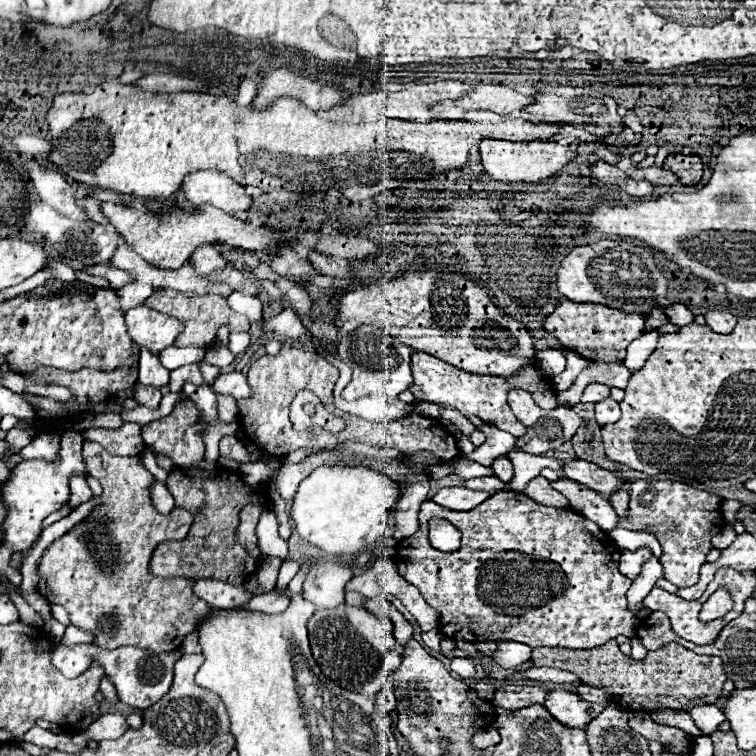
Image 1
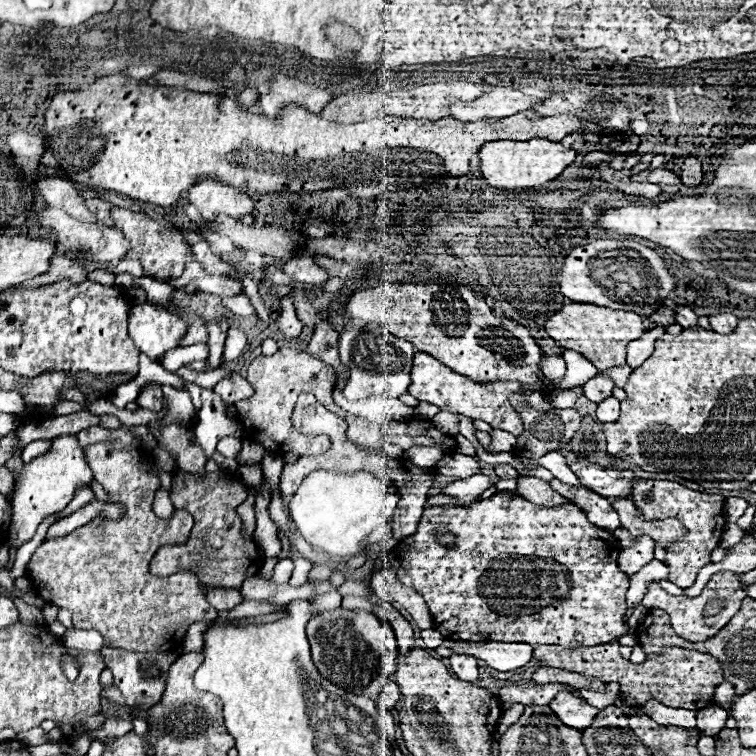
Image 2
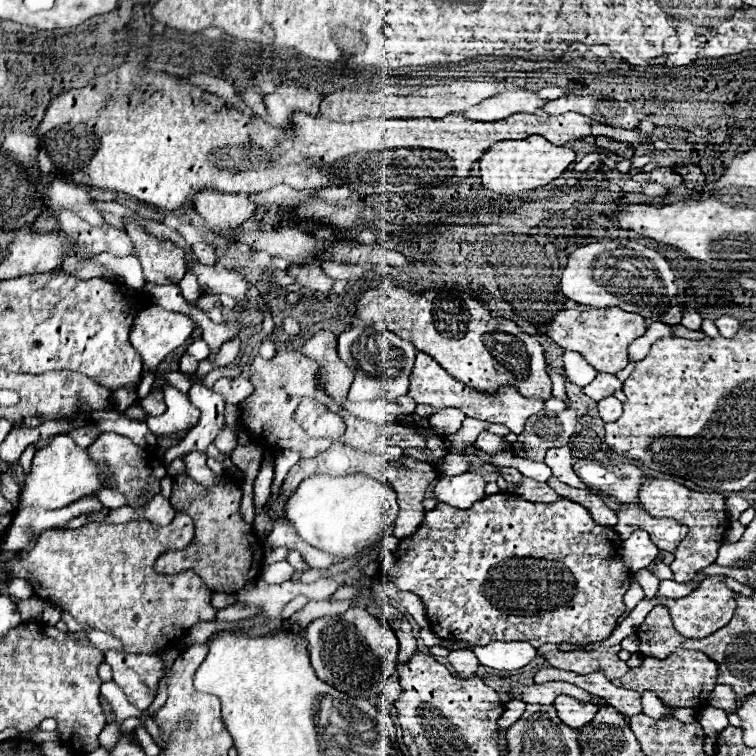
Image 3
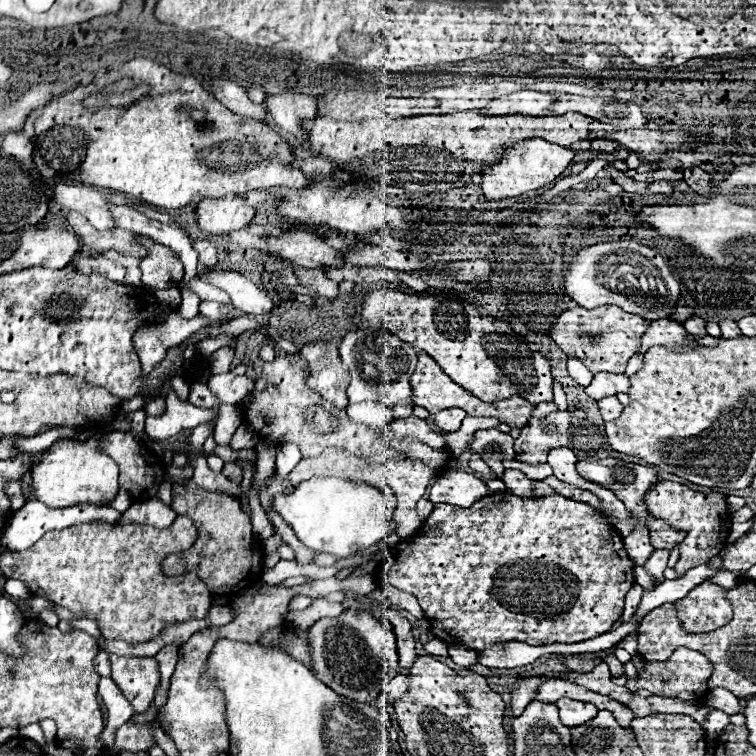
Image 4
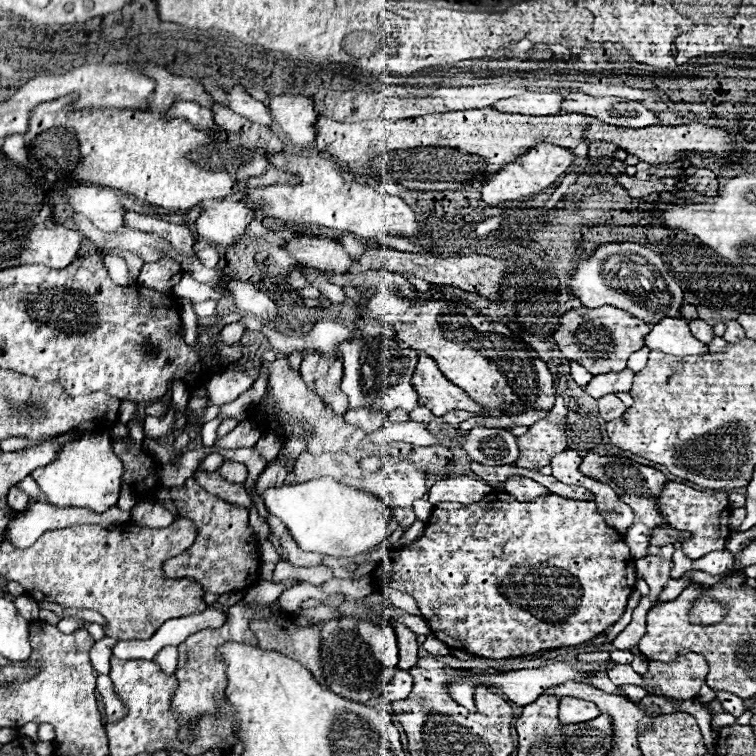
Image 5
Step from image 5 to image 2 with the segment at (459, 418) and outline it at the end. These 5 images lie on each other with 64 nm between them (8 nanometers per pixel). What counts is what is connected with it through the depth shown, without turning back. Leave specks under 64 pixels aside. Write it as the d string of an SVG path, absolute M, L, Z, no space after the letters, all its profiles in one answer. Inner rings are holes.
M441 410L436 416L434 416L432 424L434 424L438 430L446 432L446 434L452 434L452 436L458 434L458 418L455 413Z

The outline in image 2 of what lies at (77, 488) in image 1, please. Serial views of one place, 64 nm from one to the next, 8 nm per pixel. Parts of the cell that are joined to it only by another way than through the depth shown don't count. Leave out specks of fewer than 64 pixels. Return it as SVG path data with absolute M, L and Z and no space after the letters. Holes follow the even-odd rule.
M80 486L78 488L78 492L74 494L76 498L62 510L62 512L58 512L60 514L60 518L64 518L64 516L68 516L70 512L76 512L76 510L80 510L84 504L88 504L90 500L94 500L94 494L92 494L92 490L88 488L88 486Z

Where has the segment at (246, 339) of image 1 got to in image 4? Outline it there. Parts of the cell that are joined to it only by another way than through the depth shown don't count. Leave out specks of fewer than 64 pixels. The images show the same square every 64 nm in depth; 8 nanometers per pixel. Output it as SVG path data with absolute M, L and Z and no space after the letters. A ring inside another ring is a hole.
M222 346L218 348L212 356L210 356L210 366L212 366L212 374L224 374L230 368L230 362L234 360L234 346Z

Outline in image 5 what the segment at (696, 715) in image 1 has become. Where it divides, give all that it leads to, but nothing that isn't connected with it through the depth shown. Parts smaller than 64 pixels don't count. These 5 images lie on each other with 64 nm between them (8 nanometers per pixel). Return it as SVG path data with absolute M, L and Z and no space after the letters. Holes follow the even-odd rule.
M718 712L718 714L712 716L712 730L714 730L714 732L720 732L720 728L730 726L730 724L735 724L735 722L736 717L732 716L732 714L728 714L728 712Z

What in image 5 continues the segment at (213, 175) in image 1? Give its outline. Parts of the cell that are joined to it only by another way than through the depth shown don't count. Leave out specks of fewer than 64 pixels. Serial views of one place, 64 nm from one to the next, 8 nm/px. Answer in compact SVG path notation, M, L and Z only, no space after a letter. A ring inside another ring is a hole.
M216 200L212 208L202 208L196 220L196 230L202 238L230 246L244 234L248 224L254 220L254 210L242 200Z

